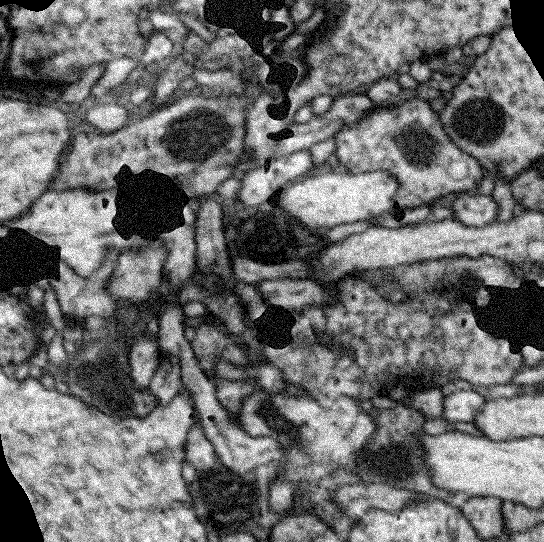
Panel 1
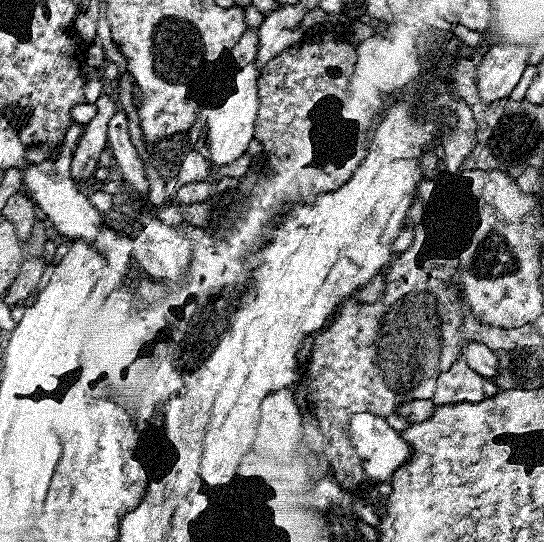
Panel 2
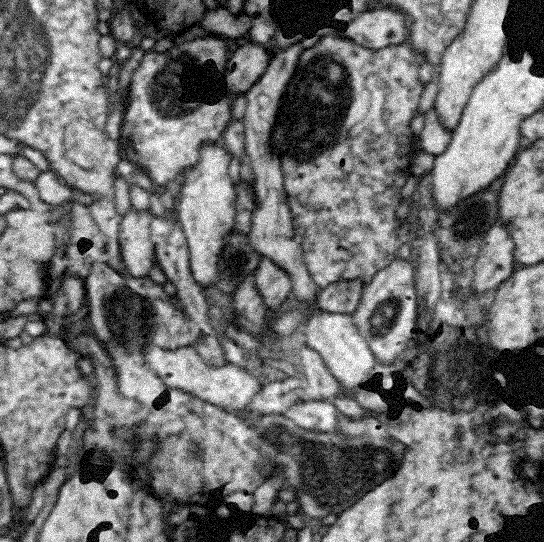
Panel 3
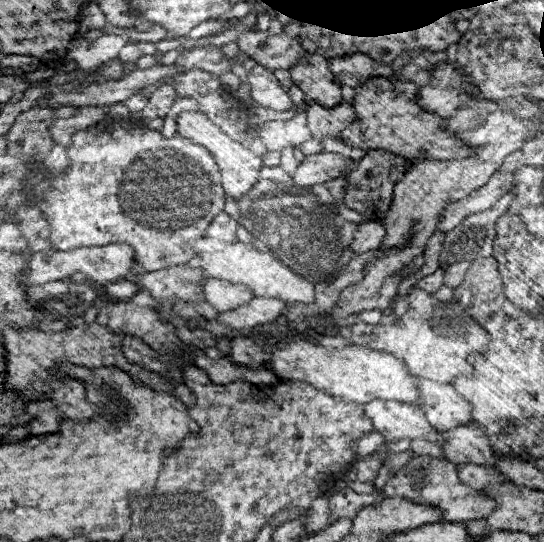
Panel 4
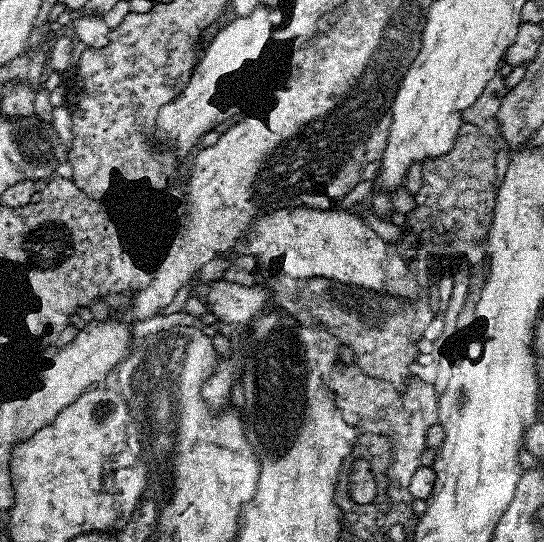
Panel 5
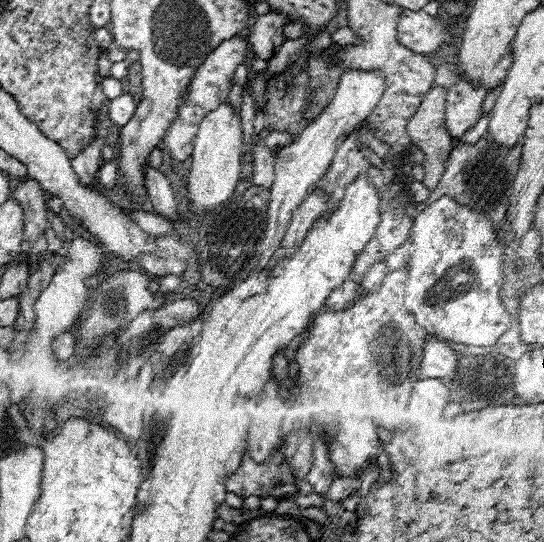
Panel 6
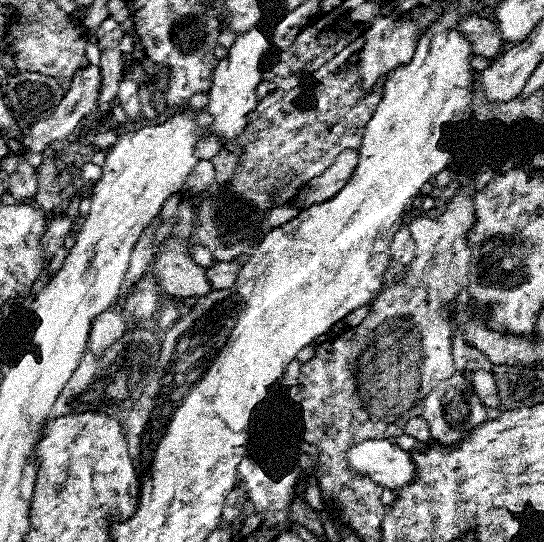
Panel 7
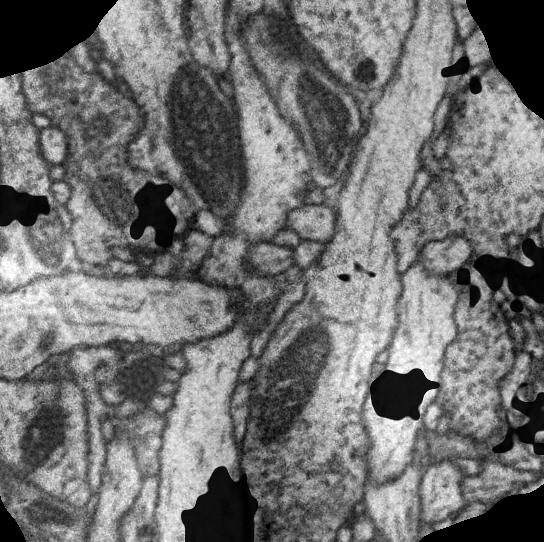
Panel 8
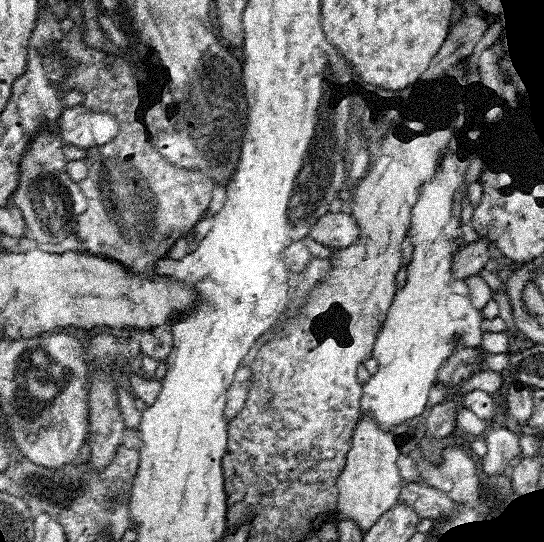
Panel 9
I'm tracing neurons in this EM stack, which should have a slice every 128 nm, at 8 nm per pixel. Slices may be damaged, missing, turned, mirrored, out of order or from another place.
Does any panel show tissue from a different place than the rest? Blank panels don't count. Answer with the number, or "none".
4

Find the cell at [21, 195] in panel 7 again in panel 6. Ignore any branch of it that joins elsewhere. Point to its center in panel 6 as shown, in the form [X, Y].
[29, 194]

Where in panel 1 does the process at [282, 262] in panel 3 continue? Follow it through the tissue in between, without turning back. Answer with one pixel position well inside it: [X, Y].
[511, 241]

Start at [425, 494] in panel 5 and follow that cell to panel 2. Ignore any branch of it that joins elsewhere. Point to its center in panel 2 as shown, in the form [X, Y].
[381, 450]

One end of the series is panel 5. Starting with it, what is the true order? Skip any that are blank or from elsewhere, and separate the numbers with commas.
5, 8, 9, 7, 2, 6, 1, 3

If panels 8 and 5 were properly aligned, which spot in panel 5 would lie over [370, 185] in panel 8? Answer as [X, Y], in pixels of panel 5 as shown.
[146, 307]

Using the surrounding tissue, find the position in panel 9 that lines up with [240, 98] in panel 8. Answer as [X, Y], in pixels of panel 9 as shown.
[259, 96]

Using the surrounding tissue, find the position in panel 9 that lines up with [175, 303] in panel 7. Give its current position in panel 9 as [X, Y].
[353, 209]

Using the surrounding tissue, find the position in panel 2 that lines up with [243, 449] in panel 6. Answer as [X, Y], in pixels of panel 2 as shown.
[247, 430]

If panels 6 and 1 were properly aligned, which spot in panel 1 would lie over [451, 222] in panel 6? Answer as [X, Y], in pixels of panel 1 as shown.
[369, 437]

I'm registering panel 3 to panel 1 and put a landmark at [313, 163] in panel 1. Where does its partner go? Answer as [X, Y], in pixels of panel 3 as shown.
[166, 193]

